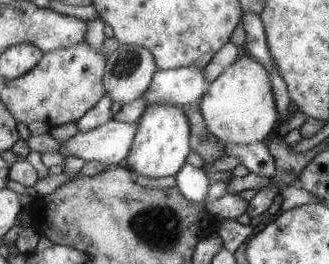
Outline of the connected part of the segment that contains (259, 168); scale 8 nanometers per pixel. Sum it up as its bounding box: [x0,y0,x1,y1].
[222,141,275,178]

